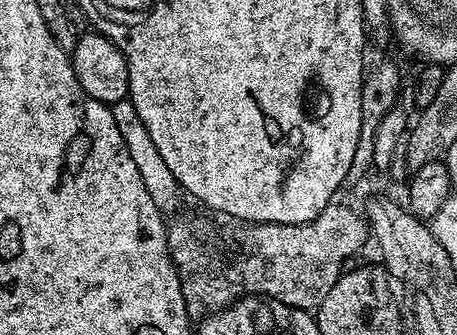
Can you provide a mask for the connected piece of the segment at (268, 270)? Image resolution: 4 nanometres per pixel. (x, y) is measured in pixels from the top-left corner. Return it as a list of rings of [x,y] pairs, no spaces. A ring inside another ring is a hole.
[[[332,202],[313,221],[299,225],[280,223],[256,223],[248,226],[239,235],[243,248],[235,256],[226,255],[209,236],[203,235],[203,227],[191,215],[179,213],[167,223],[167,244],[173,265],[181,281],[181,293],[185,297],[187,314],[199,317],[205,309],[226,309],[230,303],[248,297],[276,299],[290,307],[314,312],[325,301],[329,289],[339,280],[346,259],[351,259],[369,239],[369,223],[360,212],[354,211],[342,202]]]

